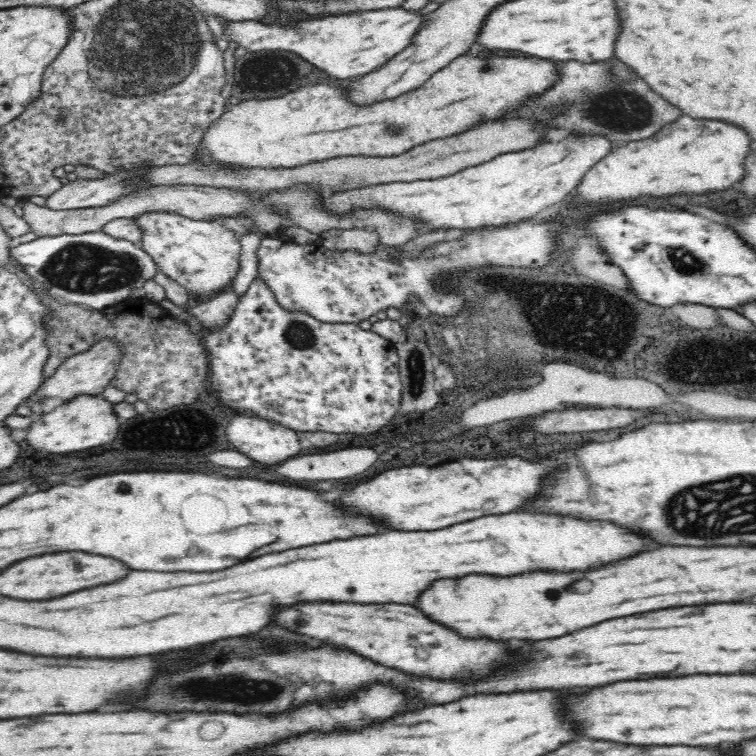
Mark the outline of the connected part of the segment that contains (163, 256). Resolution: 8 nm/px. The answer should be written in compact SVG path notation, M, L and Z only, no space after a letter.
M144 214L136 218L145 231L140 246L158 263L161 273L198 298L212 298L228 292L240 274L242 243L237 234L221 221L192 220L176 214Z

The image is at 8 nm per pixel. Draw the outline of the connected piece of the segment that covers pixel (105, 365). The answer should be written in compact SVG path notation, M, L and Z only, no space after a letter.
M100 340L88 352L82 352L64 360L64 364L61 364L52 376L45 378L40 383L40 386L33 392L34 398L36 398L36 402L42 403L42 400L46 400L47 403L58 406L74 400L76 396L102 395L115 375L120 360L119 345L115 344L113 340Z

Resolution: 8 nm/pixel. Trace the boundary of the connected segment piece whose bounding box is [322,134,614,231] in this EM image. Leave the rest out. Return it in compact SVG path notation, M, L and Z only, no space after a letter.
M572 134L559 142L540 143L534 148L508 152L484 164L464 168L452 176L339 191L324 196L324 207L332 213L345 213L352 207L382 207L396 214L414 214L422 219L424 231L430 228L474 229L484 224L516 223L536 216L544 208L554 206L570 194L582 177L599 160L614 150L606 136Z

